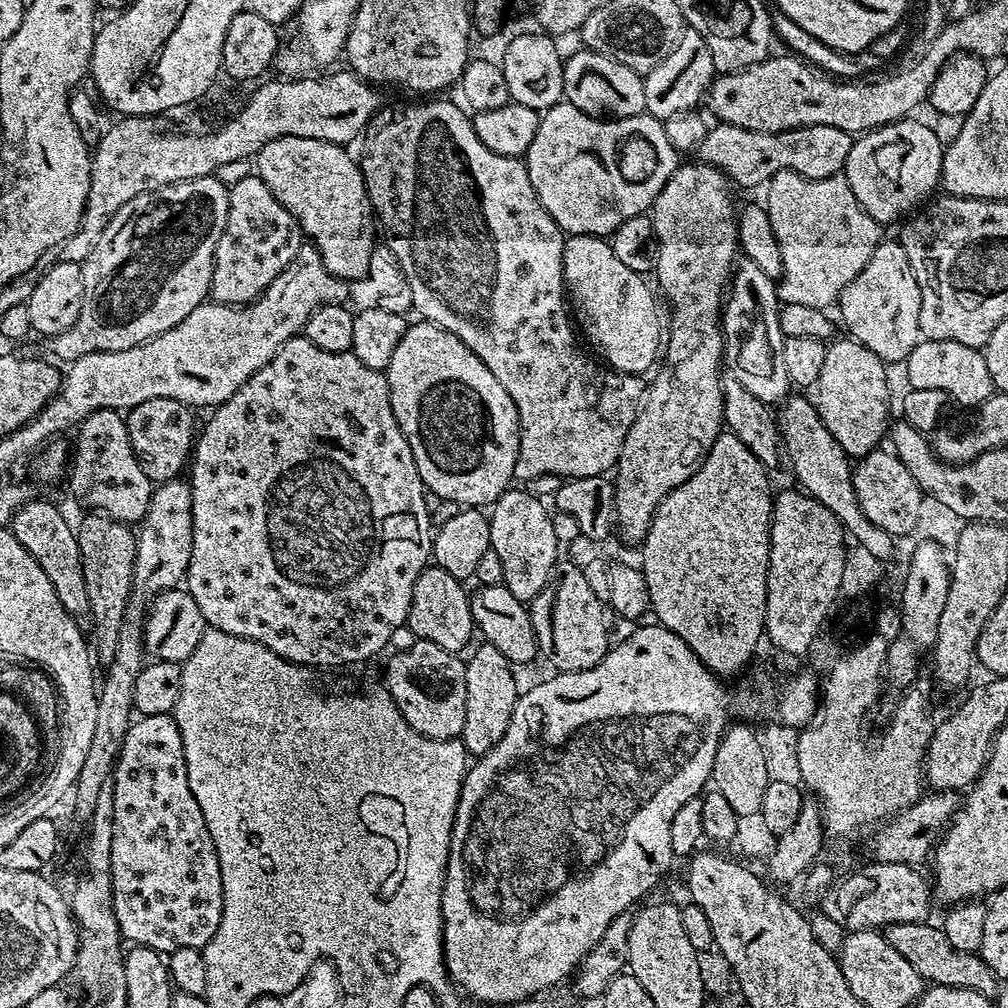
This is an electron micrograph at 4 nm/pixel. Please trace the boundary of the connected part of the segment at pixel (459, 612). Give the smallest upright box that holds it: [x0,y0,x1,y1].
[407,567,474,653]

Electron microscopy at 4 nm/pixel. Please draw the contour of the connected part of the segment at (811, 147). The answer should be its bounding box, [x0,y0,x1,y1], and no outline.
[696,123,854,188]

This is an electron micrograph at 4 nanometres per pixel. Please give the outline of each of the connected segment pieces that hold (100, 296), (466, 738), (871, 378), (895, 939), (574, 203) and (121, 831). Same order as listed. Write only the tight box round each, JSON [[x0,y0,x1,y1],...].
[[71,176,229,354],[459,642,518,758],[812,338,888,458],[883,922,995,992],[526,102,678,237],[110,715,222,954]]

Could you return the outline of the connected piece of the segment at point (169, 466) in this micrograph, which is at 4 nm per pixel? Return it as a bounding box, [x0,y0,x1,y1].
[126,398,198,485]

